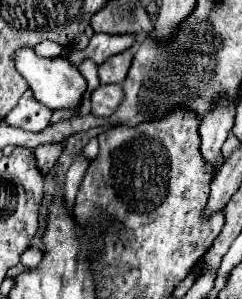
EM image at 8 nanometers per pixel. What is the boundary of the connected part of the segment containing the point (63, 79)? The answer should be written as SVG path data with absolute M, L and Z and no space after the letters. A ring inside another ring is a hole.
M20 48L16 52L16 68L28 82L30 90L34 92L34 98L48 106L50 110L60 110L60 108L72 108L80 102L82 94L86 92L86 80L80 74L80 70L68 60L68 58L42 58L36 54L34 48Z

